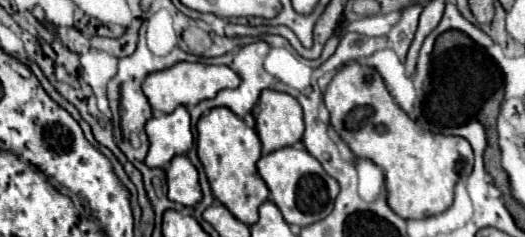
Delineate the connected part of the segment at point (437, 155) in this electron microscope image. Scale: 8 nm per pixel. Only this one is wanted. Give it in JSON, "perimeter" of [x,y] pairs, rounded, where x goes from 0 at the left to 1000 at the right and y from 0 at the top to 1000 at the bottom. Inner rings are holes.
{"perimeter":[[[665,262],[642,295],[630,354],[619,380],[619,447],[630,473],[630,532],[650,565],[680,667],[699,667],[730,709],[737,759],[737,861],[741,878],[779,928],[779,920],[813,920],[825,903],[848,895],[863,852],[863,793],[878,743],[897,734],[901,717],[901,633],[897,608],[878,574],[848,574],[821,549],[810,549],[790,506],[783,506],[741,397],[726,312],[695,270]]]}

